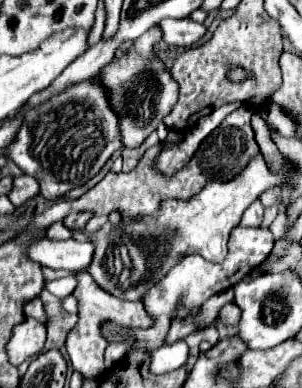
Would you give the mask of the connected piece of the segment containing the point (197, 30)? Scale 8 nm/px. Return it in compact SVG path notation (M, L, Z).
M166 18L158 26L162 28L162 36L168 46L192 46L206 34L206 26L190 18L182 18L182 20Z

